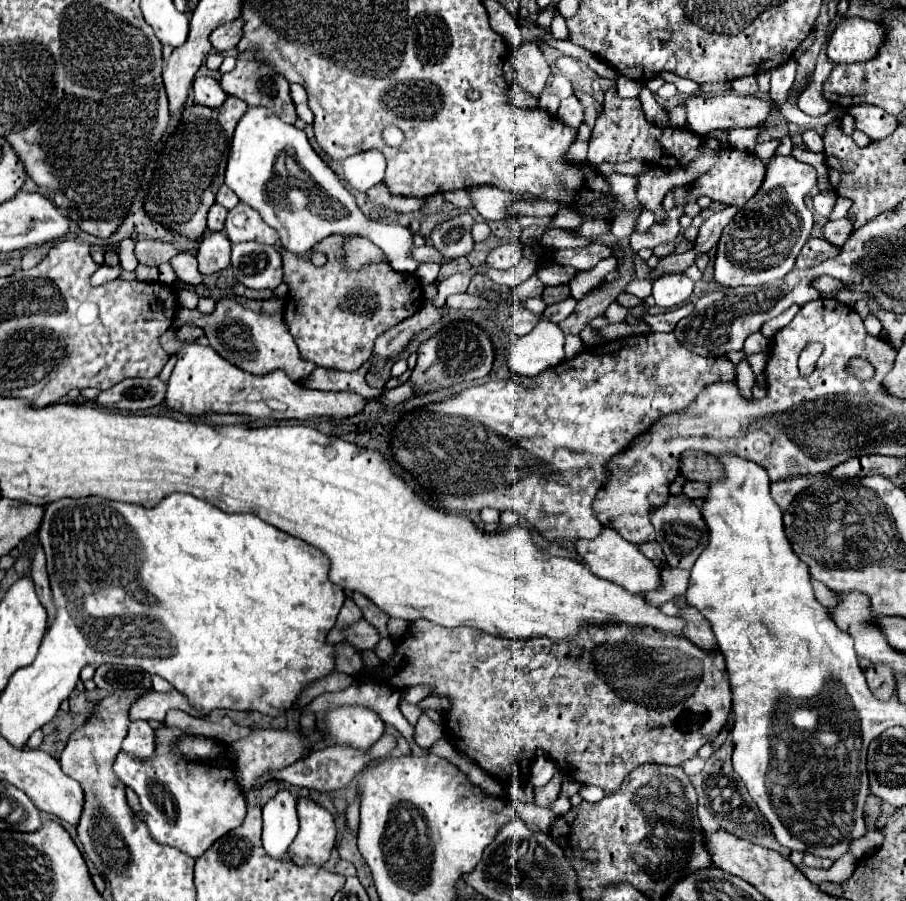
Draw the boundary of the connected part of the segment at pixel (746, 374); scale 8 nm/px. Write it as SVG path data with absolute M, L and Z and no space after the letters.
M741 362L741 364L737 366L737 380L735 380L735 382L739 384L741 392L751 398L751 386L753 386L753 382L755 382L755 374L751 372L751 368L749 368L747 362Z

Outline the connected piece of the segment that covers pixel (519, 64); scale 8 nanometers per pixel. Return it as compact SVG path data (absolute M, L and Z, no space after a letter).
M537 40L521 44L521 48L513 54L513 66L517 72L517 84L535 96L541 94L549 76L553 76L553 68L543 58Z

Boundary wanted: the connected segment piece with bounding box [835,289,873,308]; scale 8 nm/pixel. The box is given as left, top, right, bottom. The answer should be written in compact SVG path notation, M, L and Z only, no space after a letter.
M846 289L840 290L835 299L850 308L853 308L857 301L861 299L871 299L873 296L869 296L869 294L865 294L865 292L852 292Z

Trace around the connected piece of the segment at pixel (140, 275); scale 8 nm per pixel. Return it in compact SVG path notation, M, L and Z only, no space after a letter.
M143 264L137 266L135 274L137 274L137 280L139 280L139 282L157 282L157 276L159 276L157 268L153 268L153 266L143 266Z

